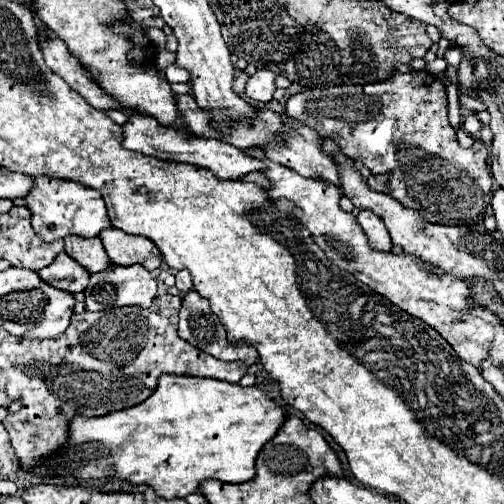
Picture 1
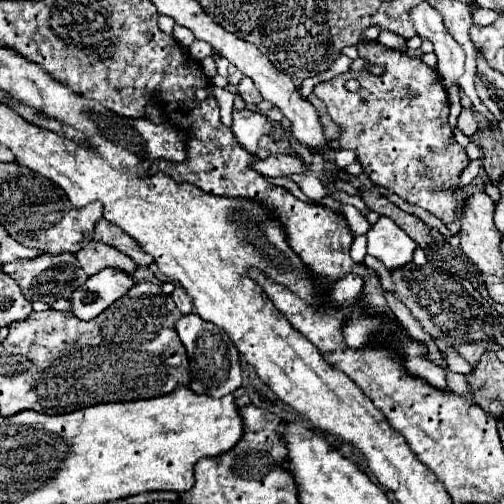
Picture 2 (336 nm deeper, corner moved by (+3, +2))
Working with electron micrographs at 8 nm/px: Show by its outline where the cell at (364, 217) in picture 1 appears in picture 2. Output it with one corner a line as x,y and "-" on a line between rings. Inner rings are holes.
380,216
380,220
368,230
368,254
378,258
390,272
406,266
412,260
416,242
396,226
394,220

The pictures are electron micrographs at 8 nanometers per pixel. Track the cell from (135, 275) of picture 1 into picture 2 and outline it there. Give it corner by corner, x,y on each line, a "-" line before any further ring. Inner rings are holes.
106,268
90,276
84,286
76,288
70,302
72,312
80,320
92,320
104,312
114,300
124,296
134,286
134,278
116,268

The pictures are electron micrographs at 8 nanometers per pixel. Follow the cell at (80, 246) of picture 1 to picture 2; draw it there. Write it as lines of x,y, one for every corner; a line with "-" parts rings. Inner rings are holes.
90,242
88,246
84,246
78,254
76,254
80,268
92,276
104,268
118,268
124,270
126,274
134,274
134,270
138,268
136,262
132,262
132,258
128,258
126,254
122,254
120,250
108,246
108,244
100,244
100,242

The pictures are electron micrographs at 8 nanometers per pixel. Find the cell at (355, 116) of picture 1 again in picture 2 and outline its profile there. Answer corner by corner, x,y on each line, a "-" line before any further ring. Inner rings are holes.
360,40
356,44
358,54
362,60
368,64
380,64
386,68
384,76
374,76
368,70
360,72
346,72
340,74
328,82
322,82
314,88
316,96
326,104
330,118
340,126
340,148
350,148
356,152
358,162
362,164
364,172
368,178
378,184
388,188
390,192
398,194
410,204
416,204
434,216
438,216
444,224
450,224
456,220
456,206
458,198
456,192
460,190
458,186
458,176
460,172
468,166
468,156
462,146
452,142
452,128
448,124
448,96
444,92
444,86
438,80
438,72
430,66
426,66
420,58
406,56
398,50
392,50
380,42
372,40
-
346,80
362,80
362,88
358,92
348,92
344,88
-
408,90
414,90
418,96
412,98

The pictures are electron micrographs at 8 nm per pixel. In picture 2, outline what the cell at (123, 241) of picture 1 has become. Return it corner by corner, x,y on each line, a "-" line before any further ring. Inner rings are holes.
100,218
100,220
96,222
94,240
118,248
118,250
124,252
126,256
130,256
138,266
148,266
148,264
154,262
154,258
152,258
150,254
146,254
146,252
134,242
134,238
130,238
128,234
124,234
124,230
120,230
118,226
110,224
110,222
104,220
104,218

